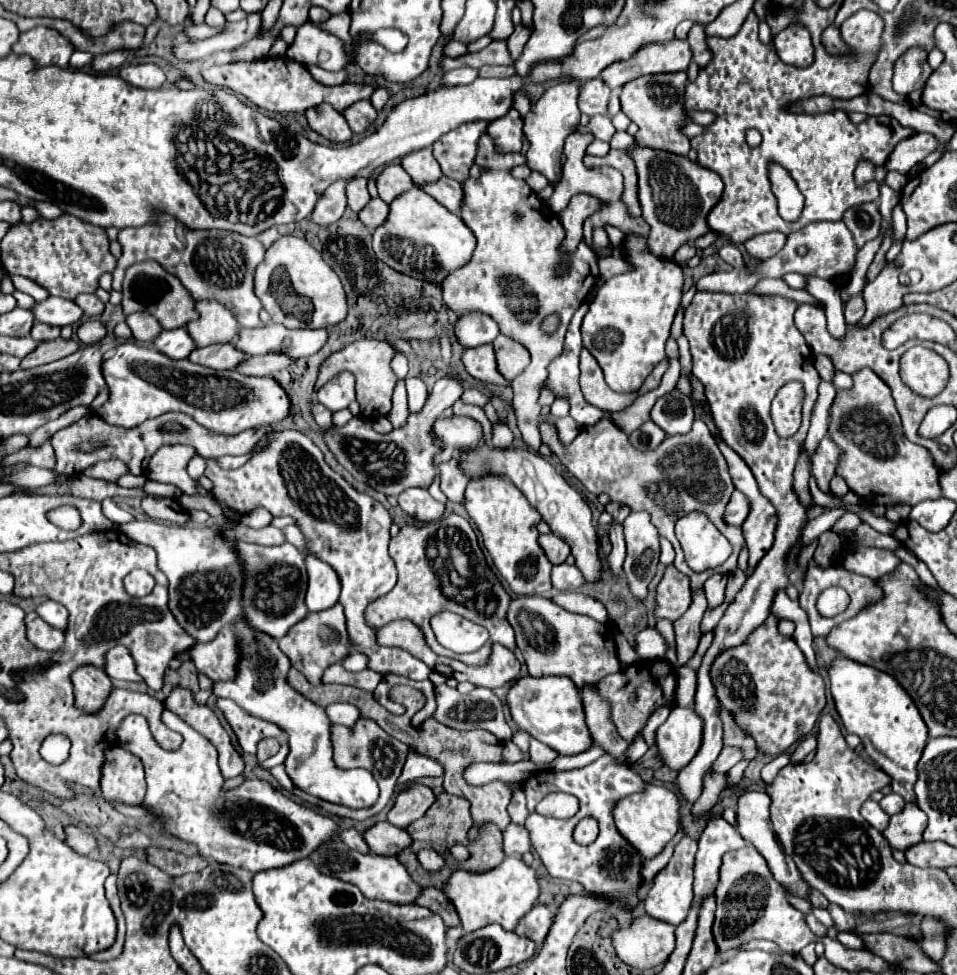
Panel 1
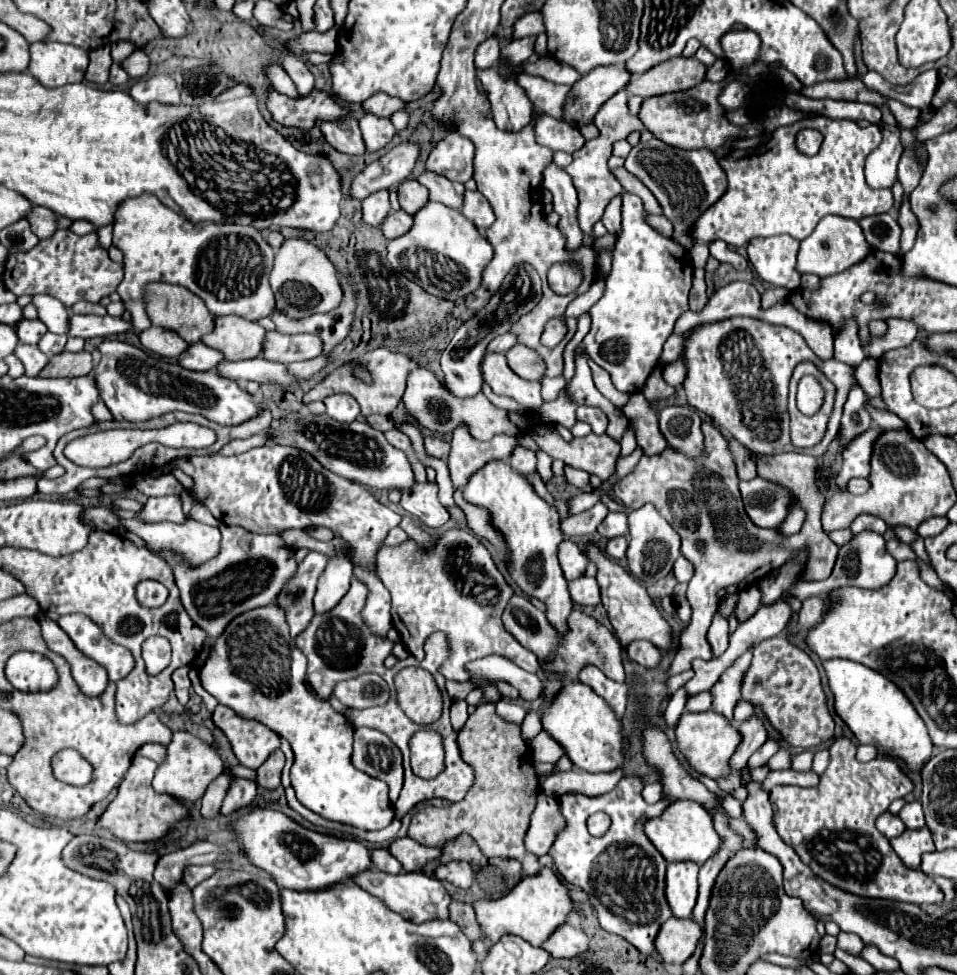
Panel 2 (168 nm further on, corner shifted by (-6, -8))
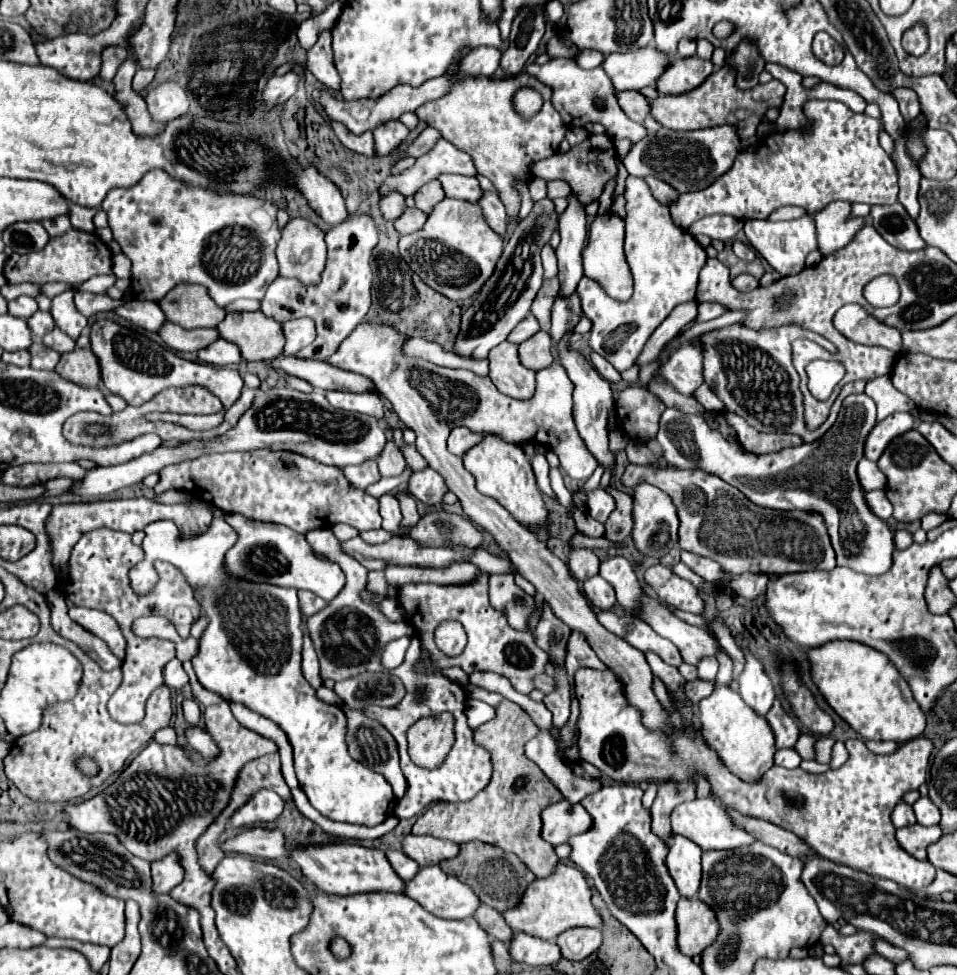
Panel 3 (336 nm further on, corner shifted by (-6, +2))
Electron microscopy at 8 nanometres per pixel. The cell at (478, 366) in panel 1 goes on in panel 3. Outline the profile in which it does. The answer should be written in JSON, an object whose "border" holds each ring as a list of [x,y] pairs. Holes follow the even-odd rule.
{"border":[[[502,341],[488,353],[492,383],[510,397],[528,399],[536,389],[536,373],[526,369],[518,359],[518,345]]]}

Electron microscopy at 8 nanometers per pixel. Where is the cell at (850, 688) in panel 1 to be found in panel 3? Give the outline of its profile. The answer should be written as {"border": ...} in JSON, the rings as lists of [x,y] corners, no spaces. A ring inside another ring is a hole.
{"border":[[[830,641],[810,649],[812,681],[828,705],[864,739],[912,741],[926,729],[926,715],[914,701],[908,683],[882,653],[854,641]]]}

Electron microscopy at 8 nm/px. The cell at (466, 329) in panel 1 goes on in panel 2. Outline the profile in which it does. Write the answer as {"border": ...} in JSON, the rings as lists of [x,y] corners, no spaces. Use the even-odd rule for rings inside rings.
{"border":[[[506,333],[506,335],[500,335],[498,339],[494,339],[494,343],[490,343],[490,351],[506,353],[506,351],[512,349],[516,343],[518,343],[518,337],[516,337],[514,333]]]}

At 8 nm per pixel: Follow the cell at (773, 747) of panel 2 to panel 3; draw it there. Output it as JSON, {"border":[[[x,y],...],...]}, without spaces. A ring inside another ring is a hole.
{"border":[[[780,699],[774,701],[772,709],[768,711],[766,715],[766,721],[776,737],[776,749],[782,749],[782,747],[794,747],[798,735],[800,735],[800,729],[794,721],[792,715],[788,715],[784,709],[782,709],[782,703]]]}

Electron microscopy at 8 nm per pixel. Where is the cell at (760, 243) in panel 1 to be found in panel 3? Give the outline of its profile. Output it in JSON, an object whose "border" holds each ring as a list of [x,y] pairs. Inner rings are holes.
{"border":[[[800,217],[794,221],[744,221],[744,233],[750,245],[770,263],[782,277],[800,273],[804,269],[806,255],[816,249],[816,231],[812,217]]]}

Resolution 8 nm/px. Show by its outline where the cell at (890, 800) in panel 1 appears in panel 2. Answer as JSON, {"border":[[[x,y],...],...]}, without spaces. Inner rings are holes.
{"border":[[[920,801],[908,803],[908,805],[900,811],[900,819],[904,821],[904,825],[906,825],[908,829],[922,829],[922,827],[926,825],[926,821],[924,821],[924,811],[922,811]]]}

